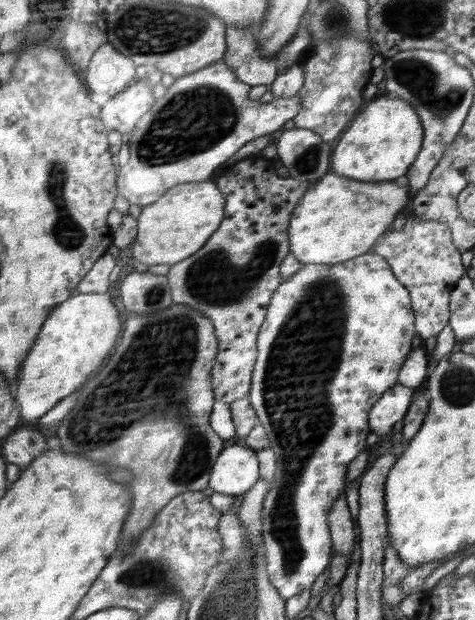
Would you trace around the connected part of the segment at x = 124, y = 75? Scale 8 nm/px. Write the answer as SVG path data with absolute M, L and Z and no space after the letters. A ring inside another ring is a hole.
M105 43L97 48L85 75L93 98L97 97L103 106L111 97L137 80L135 68L133 61L119 54L111 44Z

